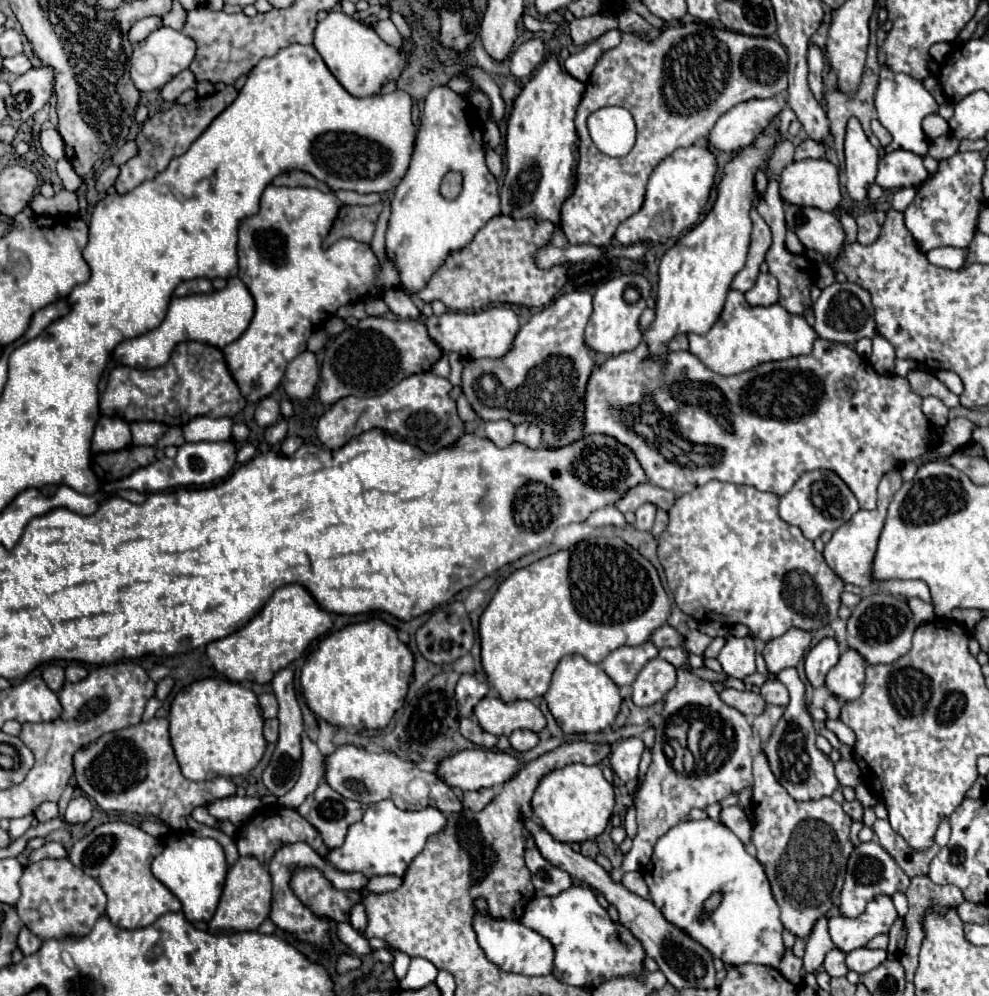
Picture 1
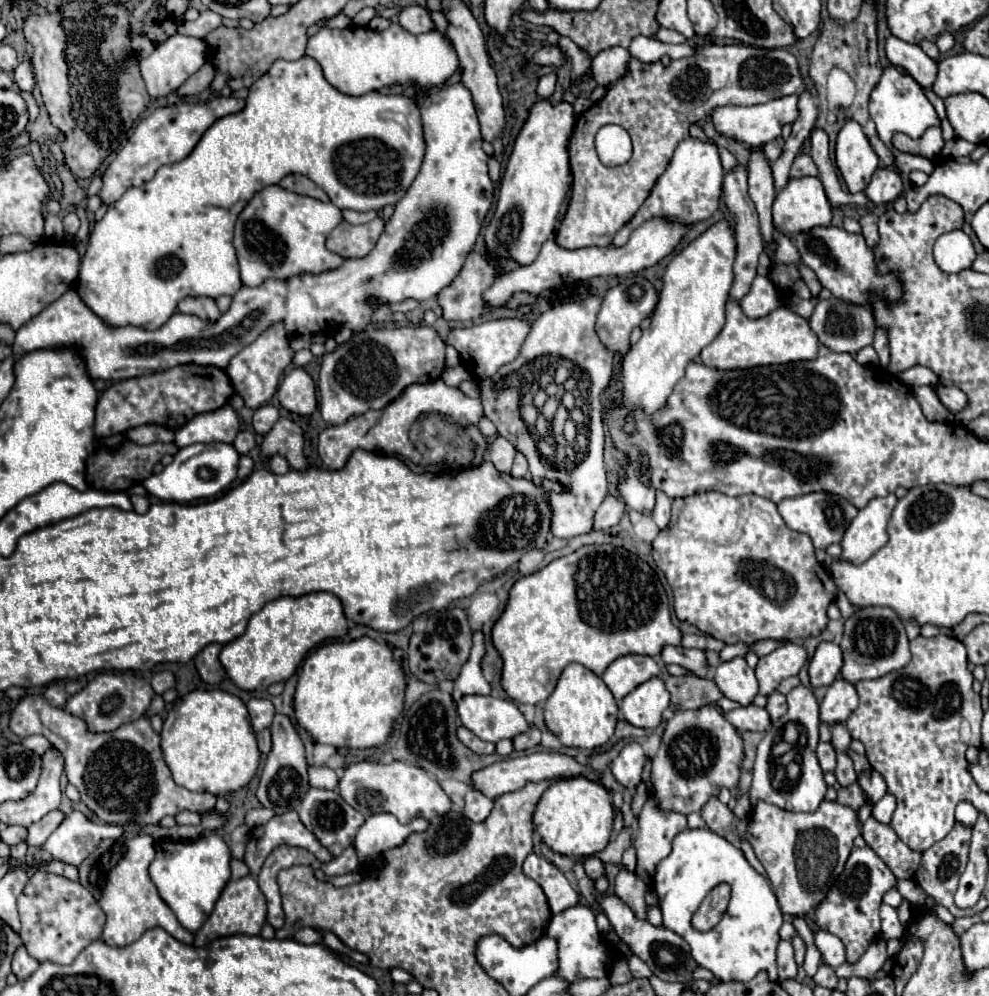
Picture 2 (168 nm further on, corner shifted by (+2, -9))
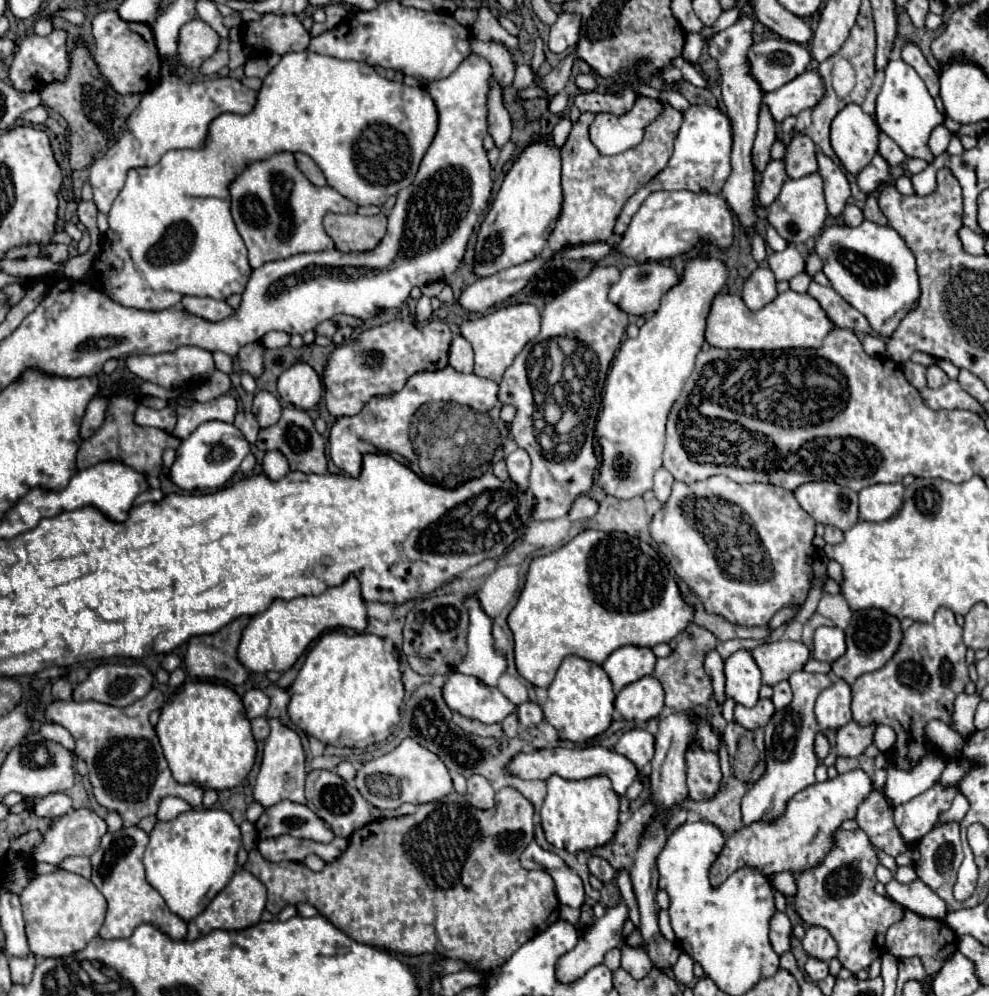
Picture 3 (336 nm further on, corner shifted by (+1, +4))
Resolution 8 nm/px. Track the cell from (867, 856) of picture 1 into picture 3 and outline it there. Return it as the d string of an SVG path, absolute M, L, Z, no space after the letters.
M837 830L835 848L829 852L825 862L815 870L807 870L797 876L797 914L807 924L817 924L831 932L839 946L839 962L853 974L867 968L877 956L883 954L887 928L903 916L901 906L875 892L877 866L879 858L875 846L863 830Z

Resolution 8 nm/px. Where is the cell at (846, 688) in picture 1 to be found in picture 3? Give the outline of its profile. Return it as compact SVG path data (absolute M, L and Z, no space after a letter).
M837 680L825 688L815 702L815 716L823 730L837 730L851 722L851 686L845 680Z

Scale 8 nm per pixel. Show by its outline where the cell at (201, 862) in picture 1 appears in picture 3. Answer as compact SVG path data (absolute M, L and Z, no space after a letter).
M191 810L171 822L157 822L151 830L143 864L147 882L165 898L169 910L189 922L227 886L235 872L241 832L225 810Z

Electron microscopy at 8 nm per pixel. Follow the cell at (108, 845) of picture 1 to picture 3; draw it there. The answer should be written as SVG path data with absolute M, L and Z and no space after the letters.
M131 826L117 832L107 832L101 840L101 846L91 856L91 866L93 866L91 882L97 886L97 890L105 896L109 904L105 922L99 932L101 938L129 938L141 922L155 924L173 940L183 940L187 936L187 922L175 916L167 908L161 894L145 880L143 852L147 842L149 842L149 834L139 826Z

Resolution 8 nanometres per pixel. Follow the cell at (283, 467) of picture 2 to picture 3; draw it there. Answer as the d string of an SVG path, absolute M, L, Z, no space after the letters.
M267 452L263 458L263 472L271 478L271 480L279 480L289 472L289 464L285 460L285 456L281 452Z

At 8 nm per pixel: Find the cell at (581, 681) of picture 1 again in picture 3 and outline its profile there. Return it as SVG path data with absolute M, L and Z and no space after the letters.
M567 656L559 666L553 684L549 686L547 702L541 708L545 720L559 732L559 738L571 742L585 742L599 736L611 726L615 712L613 700L615 692L611 688L611 680L599 664L579 656Z

